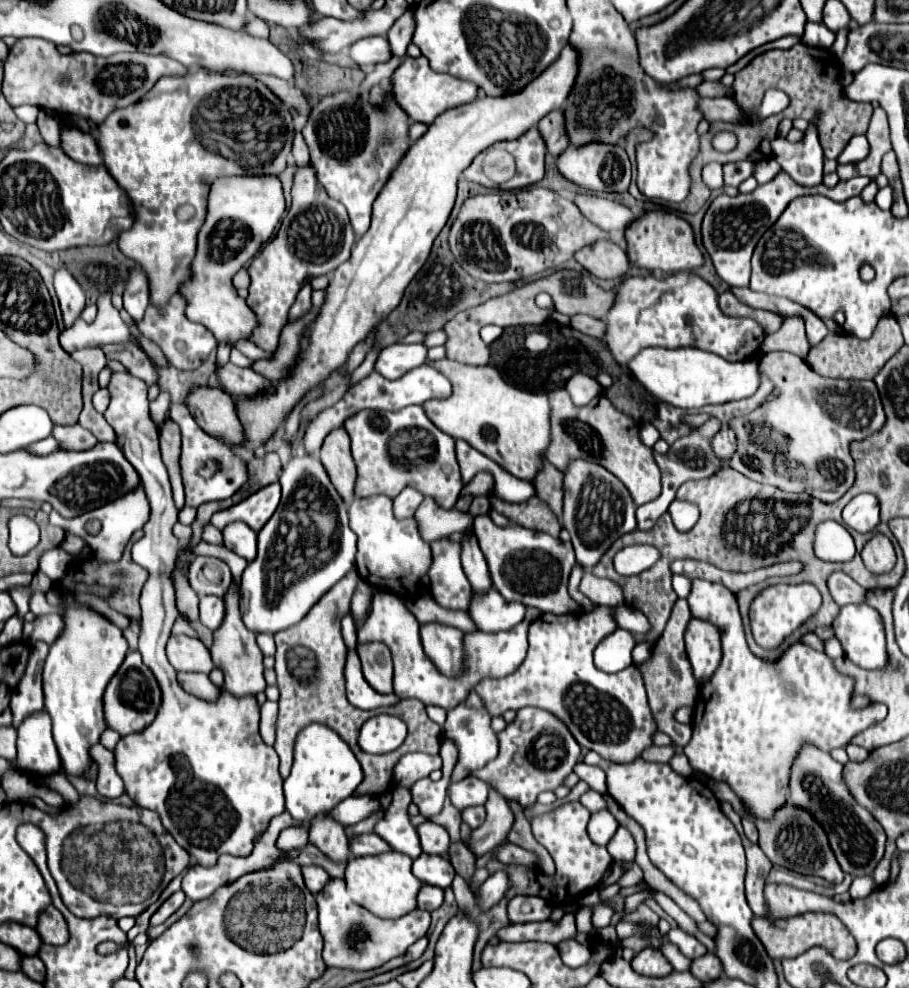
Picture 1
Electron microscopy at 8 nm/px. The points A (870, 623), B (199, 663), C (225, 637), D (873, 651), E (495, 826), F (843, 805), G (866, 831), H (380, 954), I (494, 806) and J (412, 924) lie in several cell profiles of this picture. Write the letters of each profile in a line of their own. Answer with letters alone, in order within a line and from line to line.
A D
B
C
E I
F G
H J

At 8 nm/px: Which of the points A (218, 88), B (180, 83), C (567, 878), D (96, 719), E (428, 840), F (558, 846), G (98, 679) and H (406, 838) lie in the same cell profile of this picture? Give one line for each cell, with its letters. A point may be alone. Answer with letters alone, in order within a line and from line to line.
A B
C F
D G
E
H

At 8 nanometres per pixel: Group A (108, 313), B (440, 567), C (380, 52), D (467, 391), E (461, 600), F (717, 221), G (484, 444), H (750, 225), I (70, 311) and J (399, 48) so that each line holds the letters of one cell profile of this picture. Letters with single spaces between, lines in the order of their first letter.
A
B E
C
D G
F H
I
J

